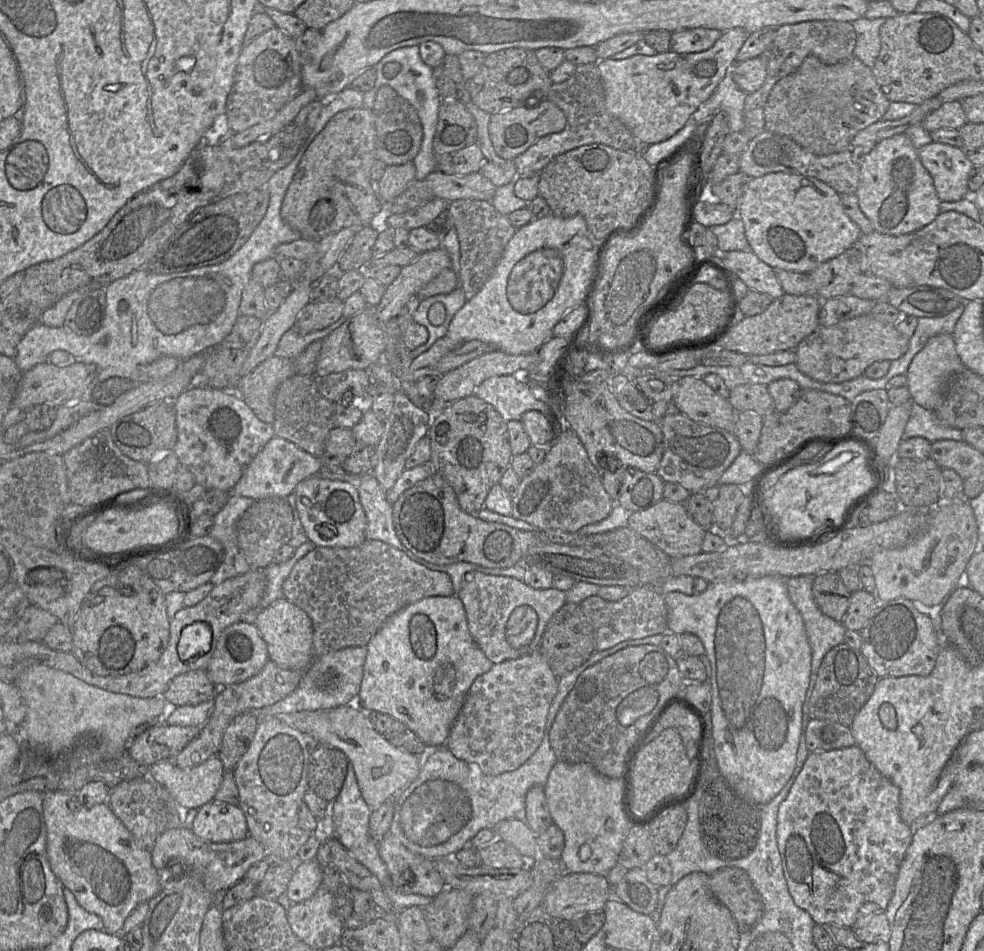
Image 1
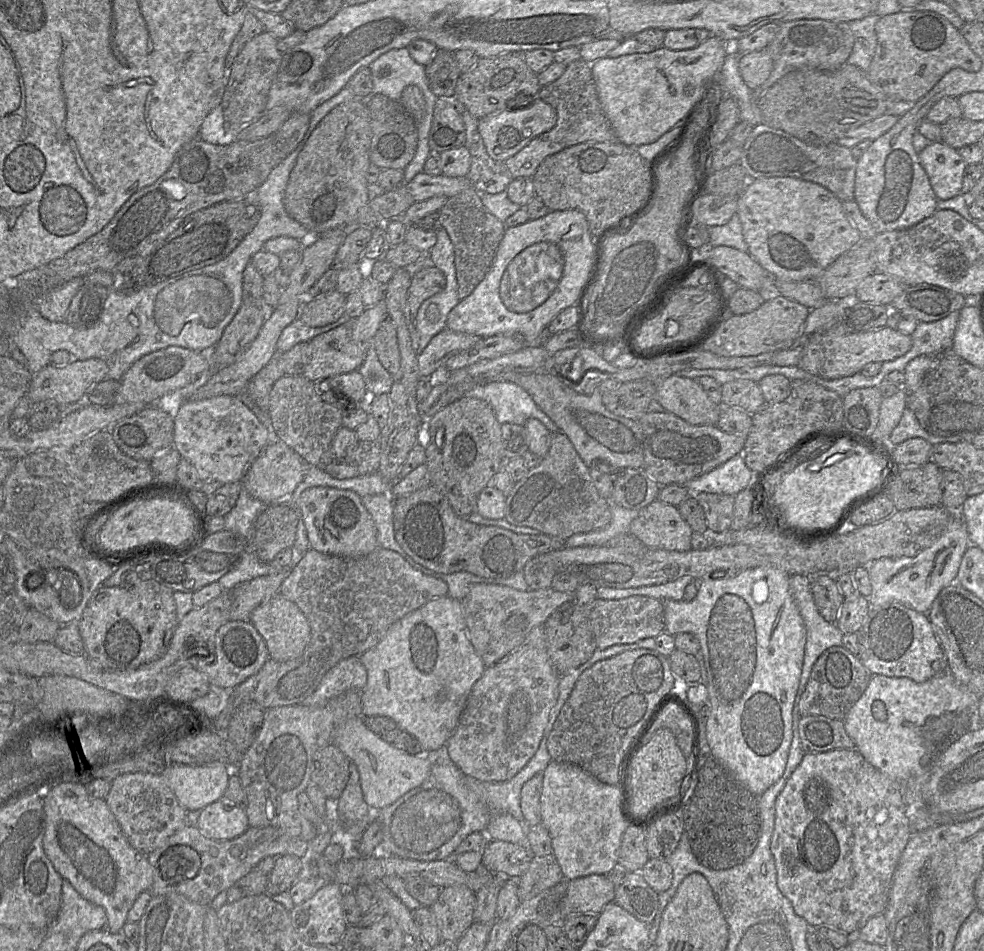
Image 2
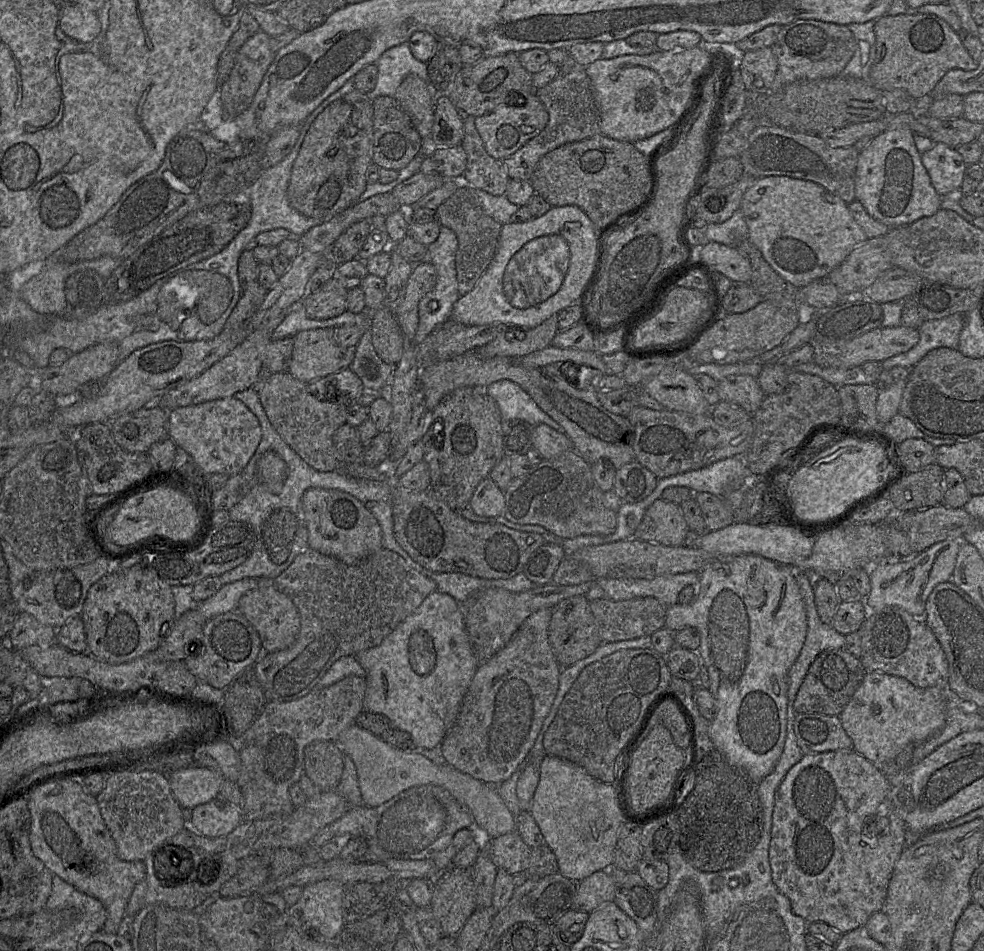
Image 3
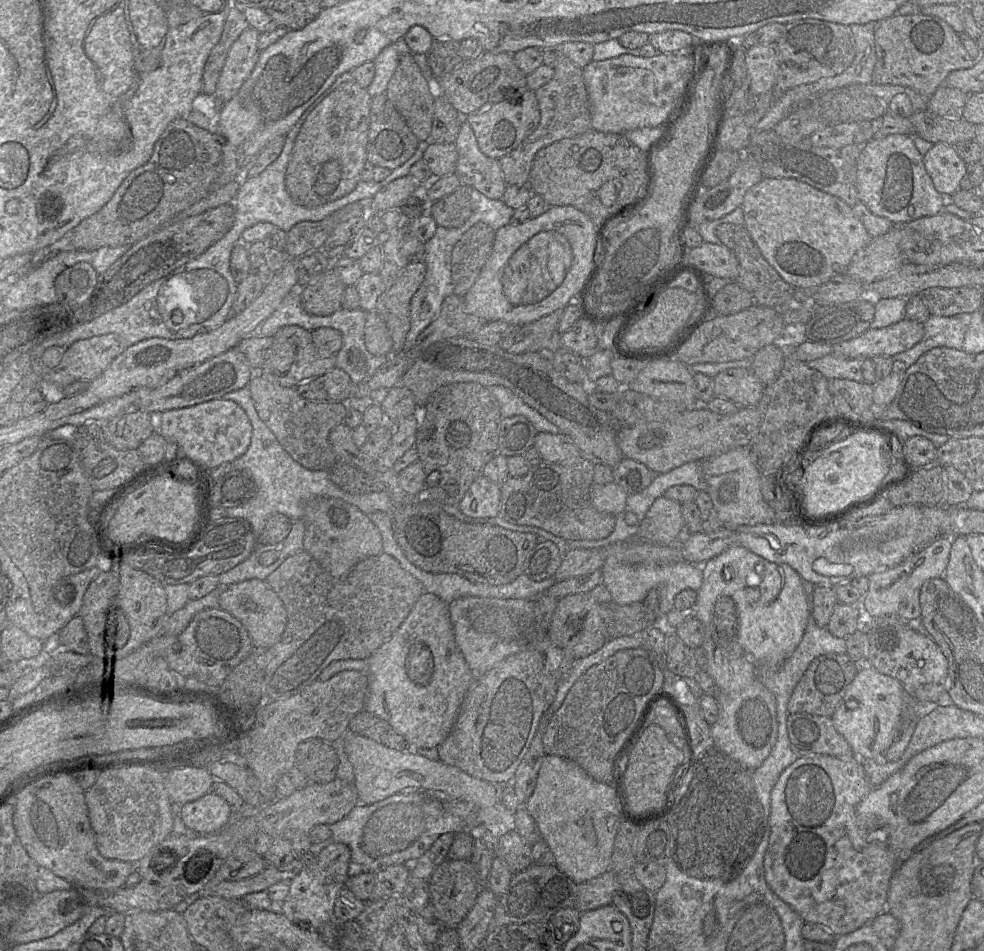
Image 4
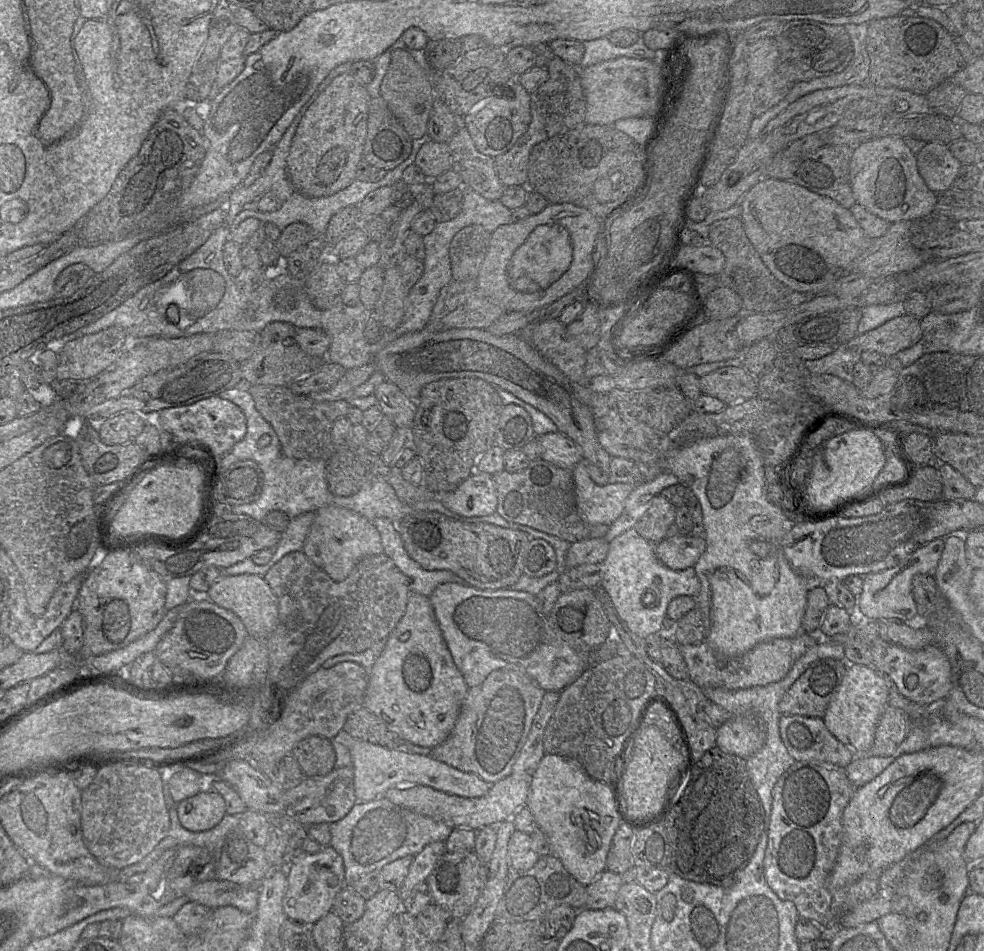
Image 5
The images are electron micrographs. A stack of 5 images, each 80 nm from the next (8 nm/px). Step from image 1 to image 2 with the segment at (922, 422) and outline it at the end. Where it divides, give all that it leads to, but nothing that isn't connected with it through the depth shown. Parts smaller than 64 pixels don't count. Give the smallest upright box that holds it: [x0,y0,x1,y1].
[889,408,965,447]

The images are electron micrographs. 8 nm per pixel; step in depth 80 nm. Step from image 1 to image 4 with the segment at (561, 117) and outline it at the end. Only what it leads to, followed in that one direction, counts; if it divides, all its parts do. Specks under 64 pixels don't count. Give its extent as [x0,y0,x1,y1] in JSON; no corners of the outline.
[467,88,540,159]

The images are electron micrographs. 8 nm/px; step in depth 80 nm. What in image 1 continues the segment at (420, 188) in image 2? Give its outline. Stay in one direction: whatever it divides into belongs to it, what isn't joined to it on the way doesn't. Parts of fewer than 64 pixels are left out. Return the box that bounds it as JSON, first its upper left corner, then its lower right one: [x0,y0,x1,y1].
[424,170,496,201]

